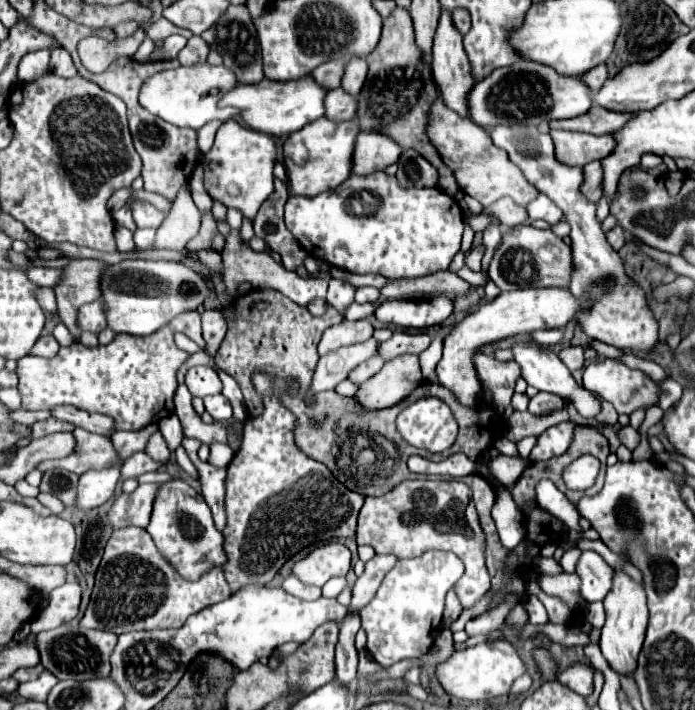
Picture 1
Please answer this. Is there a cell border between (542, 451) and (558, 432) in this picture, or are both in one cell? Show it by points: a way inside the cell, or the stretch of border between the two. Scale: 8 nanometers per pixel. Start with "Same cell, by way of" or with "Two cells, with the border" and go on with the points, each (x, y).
Same cell, by way of (552, 443)

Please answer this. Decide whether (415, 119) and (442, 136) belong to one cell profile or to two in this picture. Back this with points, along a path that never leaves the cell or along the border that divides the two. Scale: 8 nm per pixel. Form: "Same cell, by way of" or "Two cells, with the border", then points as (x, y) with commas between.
Two cells, with the border (438, 91), (437, 100), (434, 101), (428, 114), (428, 134), (430, 141), (437, 148), (442, 161), (445, 161), (445, 164), (454, 174)

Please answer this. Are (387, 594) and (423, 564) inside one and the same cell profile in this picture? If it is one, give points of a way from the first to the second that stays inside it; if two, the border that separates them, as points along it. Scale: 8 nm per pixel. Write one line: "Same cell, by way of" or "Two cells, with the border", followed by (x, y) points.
Same cell, by way of (405, 580)

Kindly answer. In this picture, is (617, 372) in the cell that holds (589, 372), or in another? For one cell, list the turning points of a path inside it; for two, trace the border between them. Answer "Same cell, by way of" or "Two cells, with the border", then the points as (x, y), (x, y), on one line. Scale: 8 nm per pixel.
Same cell, by way of (614, 376)

